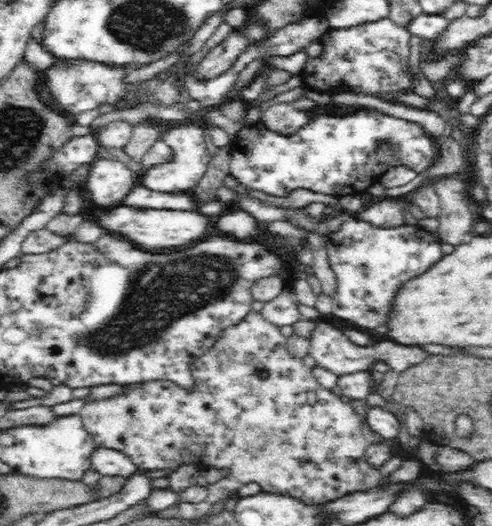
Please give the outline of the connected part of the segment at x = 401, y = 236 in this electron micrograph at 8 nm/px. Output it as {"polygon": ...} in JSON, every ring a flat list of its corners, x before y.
{"polygon":[[350,215,324,238,323,250,337,281,331,314,366,329,388,325,398,291,444,257,441,240,425,225,379,226]]}

